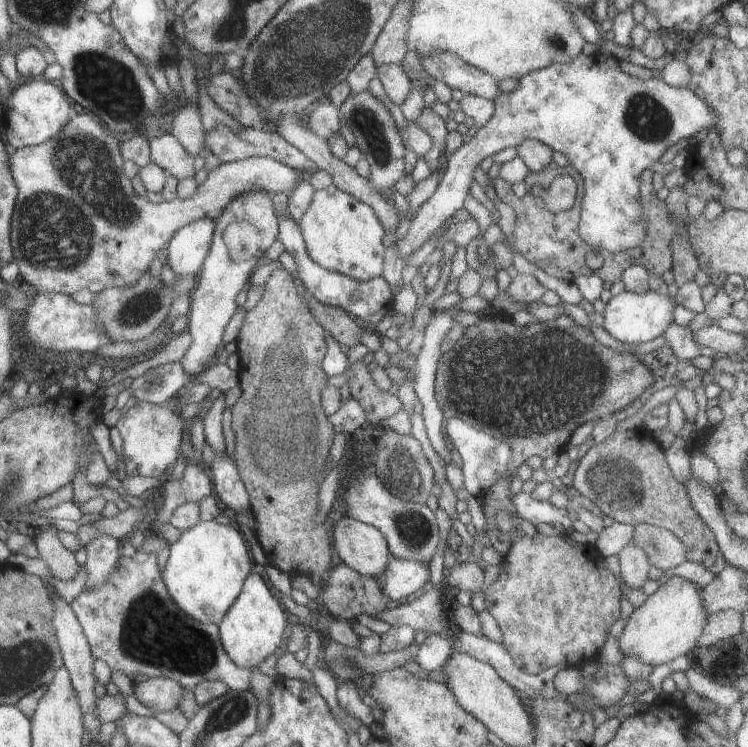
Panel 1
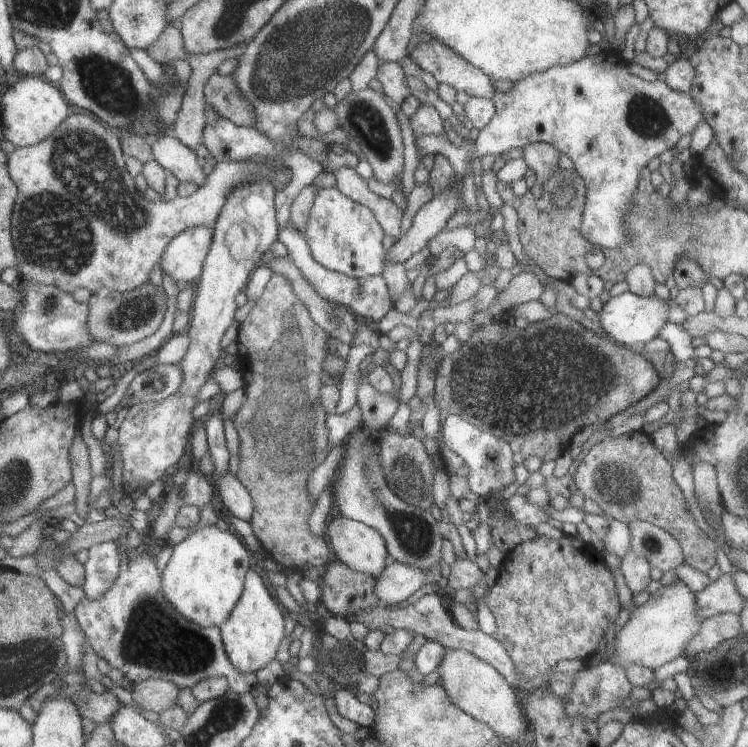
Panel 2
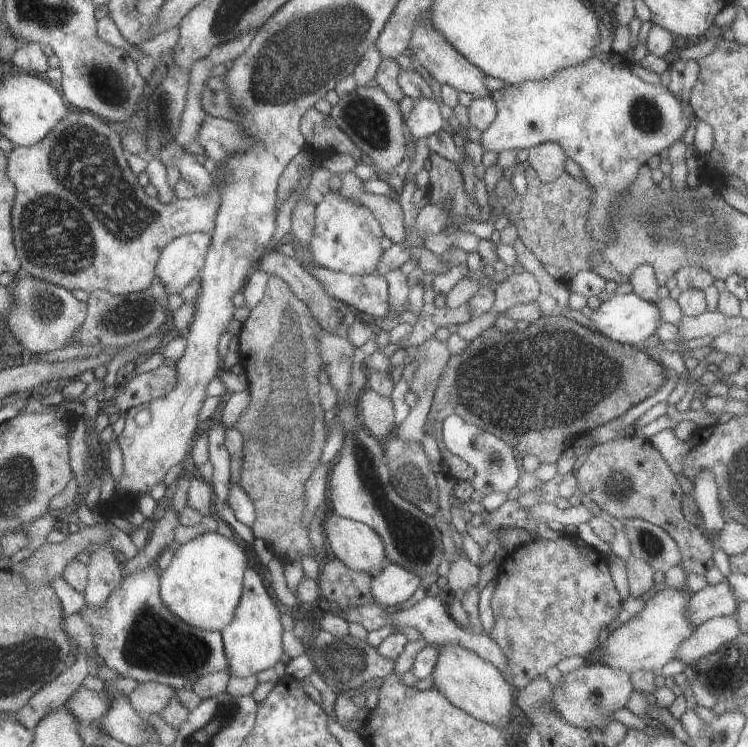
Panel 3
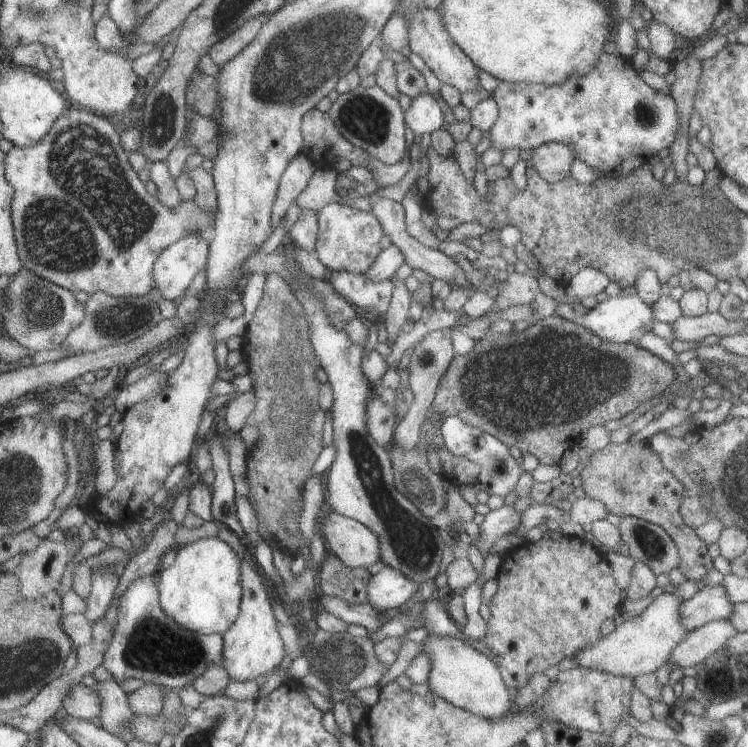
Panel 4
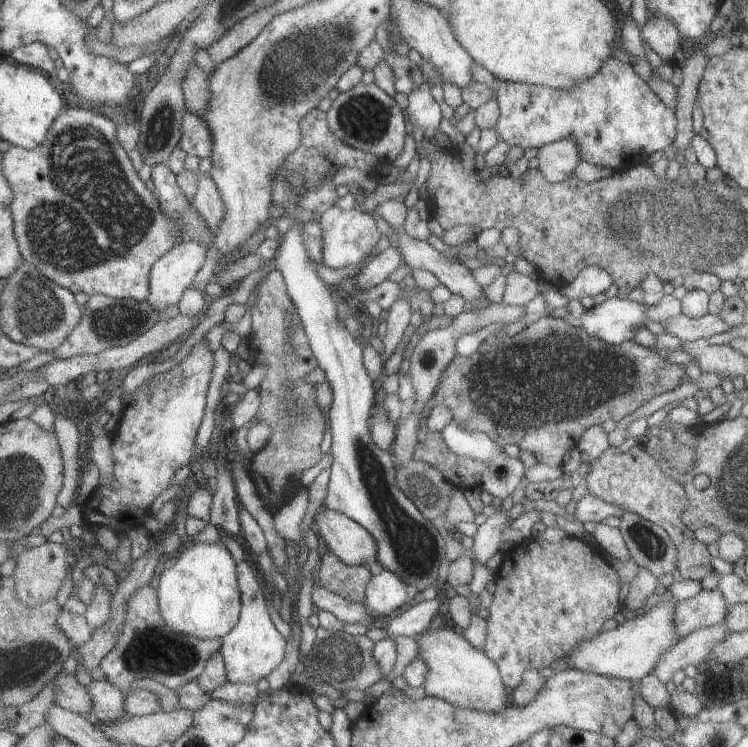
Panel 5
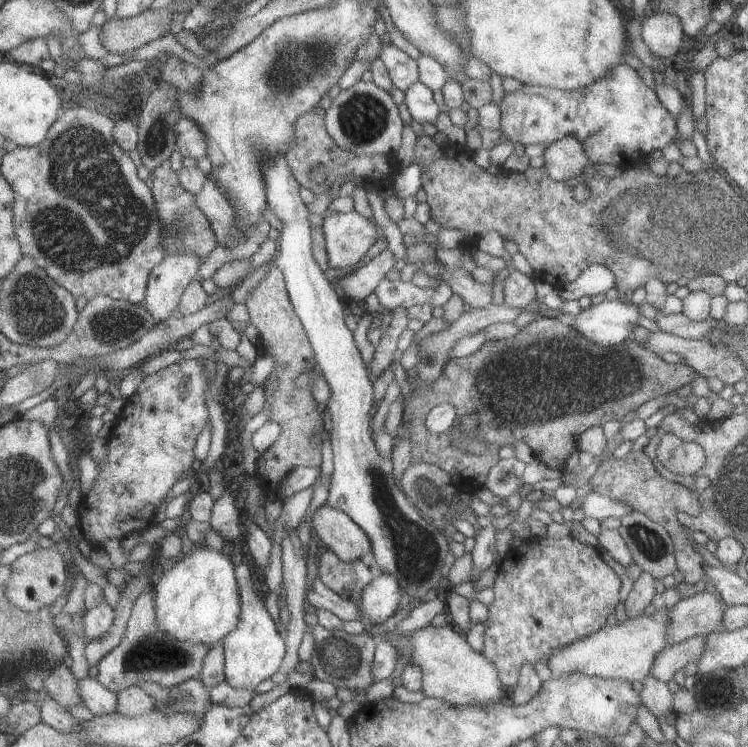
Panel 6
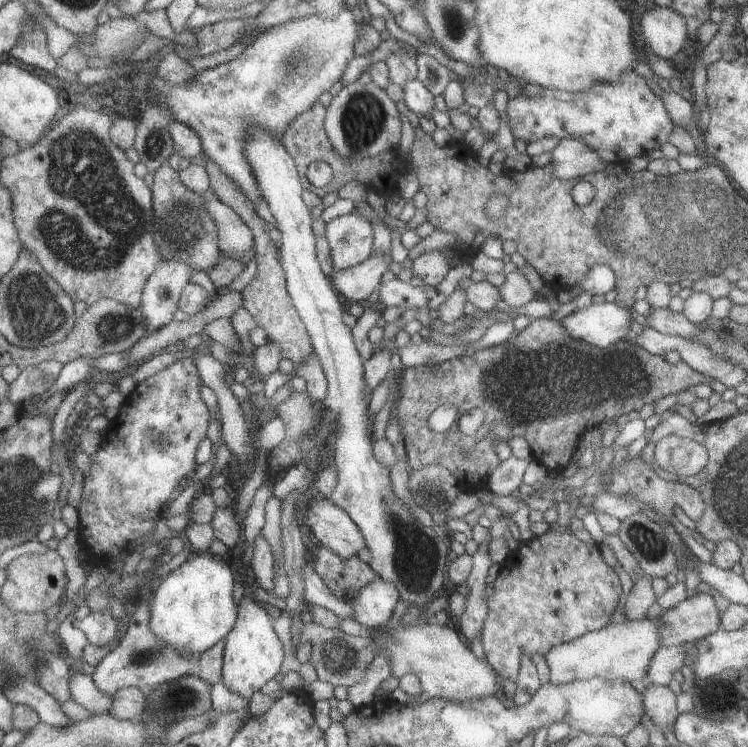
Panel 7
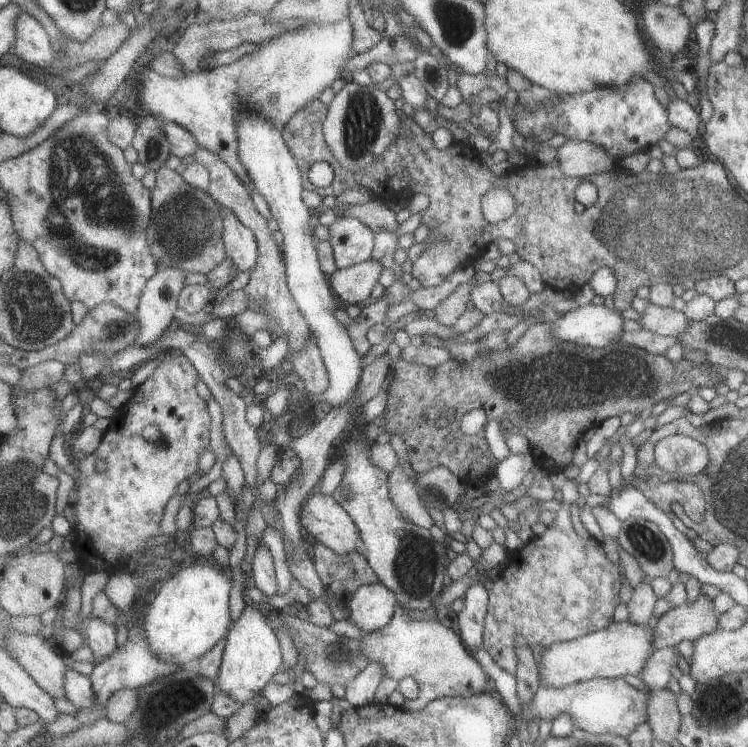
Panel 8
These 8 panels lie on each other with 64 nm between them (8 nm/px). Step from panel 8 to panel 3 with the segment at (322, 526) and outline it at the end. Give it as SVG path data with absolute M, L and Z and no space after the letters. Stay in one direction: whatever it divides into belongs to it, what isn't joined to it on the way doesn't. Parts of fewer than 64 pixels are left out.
M336 514L322 524L330 550L347 568L366 573L384 568L385 545L370 526Z

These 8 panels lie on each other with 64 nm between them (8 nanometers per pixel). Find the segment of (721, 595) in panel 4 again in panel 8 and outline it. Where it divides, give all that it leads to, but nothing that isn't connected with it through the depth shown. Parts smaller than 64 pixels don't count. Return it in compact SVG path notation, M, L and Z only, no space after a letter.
M704 593L694 601L672 607L653 628L653 650L677 647L682 641L694 643L698 638L719 629L719 613Z

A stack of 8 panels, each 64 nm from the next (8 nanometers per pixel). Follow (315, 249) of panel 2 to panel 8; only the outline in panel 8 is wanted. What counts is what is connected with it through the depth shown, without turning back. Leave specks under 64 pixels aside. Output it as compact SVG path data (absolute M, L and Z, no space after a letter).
M338 217L328 227L328 235L337 269L344 269L371 258L375 232L359 219Z

